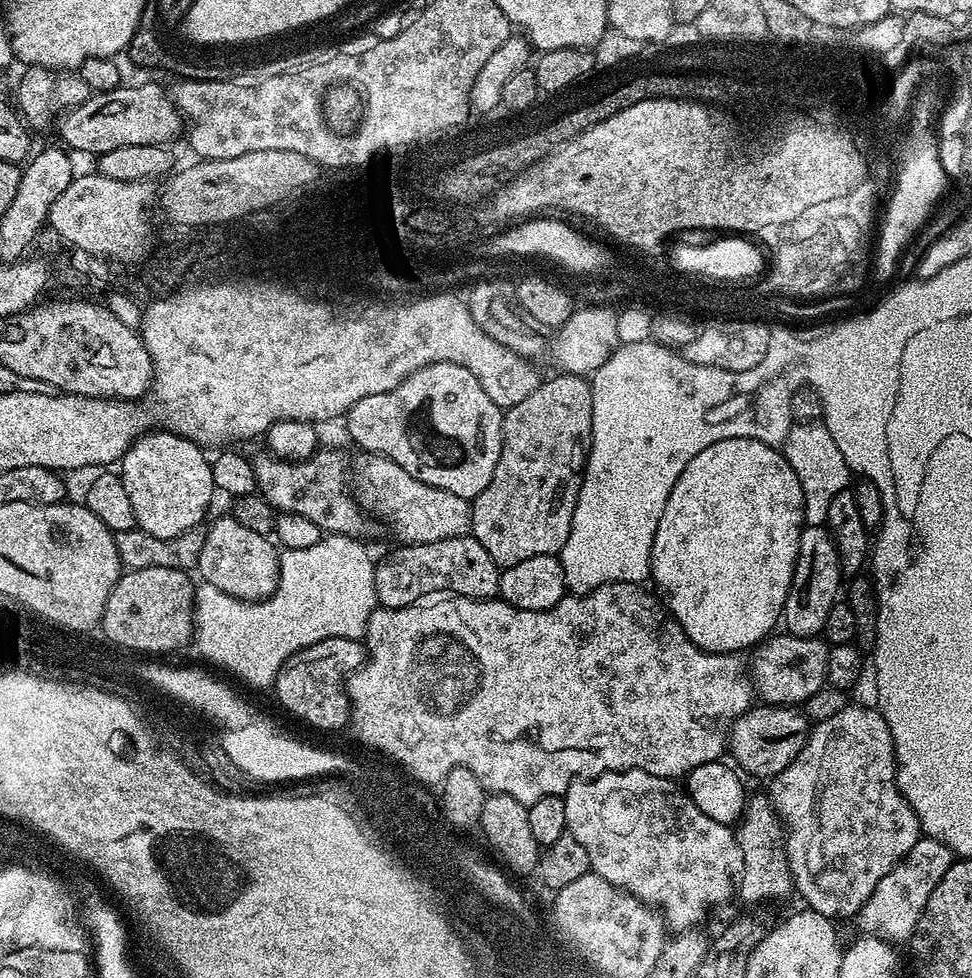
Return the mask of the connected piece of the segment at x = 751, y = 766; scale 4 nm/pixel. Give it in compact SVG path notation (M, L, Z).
M761 703L749 708L732 723L727 751L730 756L732 752L731 759L745 773L748 771L752 776L771 778L786 770L786 766L798 758L802 746L808 741L809 731L810 721L799 707Z

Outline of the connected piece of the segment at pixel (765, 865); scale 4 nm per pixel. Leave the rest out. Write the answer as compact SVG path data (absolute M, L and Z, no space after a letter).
M767 795L747 797L744 814L735 833L736 841L744 852L744 866L738 877L738 896L748 904L764 904L767 900L784 900L788 895L793 895L786 829Z

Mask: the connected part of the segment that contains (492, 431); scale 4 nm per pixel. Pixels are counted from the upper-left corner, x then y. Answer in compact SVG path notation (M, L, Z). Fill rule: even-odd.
M454 362L428 364L407 376L401 384L394 386L394 390L386 390L386 394L370 394L370 398L354 402L346 414L347 420L348 436L360 450L390 458L398 462L406 474L414 474L418 482L438 486L438 490L450 490L450 494L458 494L458 498L469 502L490 486L494 466L498 466L502 454L504 412L501 405L494 403L490 394L482 390L478 378L474 378L466 366Z

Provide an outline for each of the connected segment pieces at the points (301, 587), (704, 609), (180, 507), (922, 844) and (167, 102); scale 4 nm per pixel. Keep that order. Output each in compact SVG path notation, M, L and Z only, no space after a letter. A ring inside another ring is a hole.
M324 534L314 546L306 550L283 549L280 557L280 577L276 593L266 600L239 600L213 584L201 583L196 590L196 627L194 644L212 664L233 672L252 688L271 689L282 666L298 650L322 642L322 638L350 638L360 640L367 633L370 614L377 608L374 556L363 548L355 536Z
M750 437L726 438L724 441L715 442L706 446L682 470L678 482L674 482L674 490L670 490L670 498L666 498L666 510L662 510L662 518L658 522L658 530L654 534L652 547L651 579L656 579L656 584L665 592L662 596L663 603L679 624L682 630L702 650L707 652L726 652L729 654L743 653L743 648L751 649L773 635L775 624L782 620L784 603L790 590L790 582L794 578L794 566L798 558L798 542L805 528L803 512L803 492L799 485L798 477L787 461L786 456L779 447L763 444Z
M153 430L133 440L126 450L124 459L119 461L118 471L126 486L126 495L134 505L136 527L154 538L174 538L186 530L197 527L200 519L208 512L208 503L214 495L209 457L204 457L205 449L194 440L176 436L167 430Z
M929 836L914 842L912 849L894 865L890 874L879 880L873 894L862 906L858 914L859 931L889 942L911 941L912 934L918 926L918 918L922 918L922 910L930 894L934 894L934 886L942 882L942 874L950 870L952 863L954 863L954 854L942 842Z
M136 84L133 88L121 86L109 92L95 93L89 100L82 100L78 106L67 109L59 117L58 128L59 124L60 136L65 140L63 143L73 153L89 152L92 158L99 158L102 154L106 154L106 150L119 150L121 146L171 145L171 140L179 132L182 132L186 121L180 111L176 109L176 103L172 101L171 95L165 89L163 92L156 84Z

